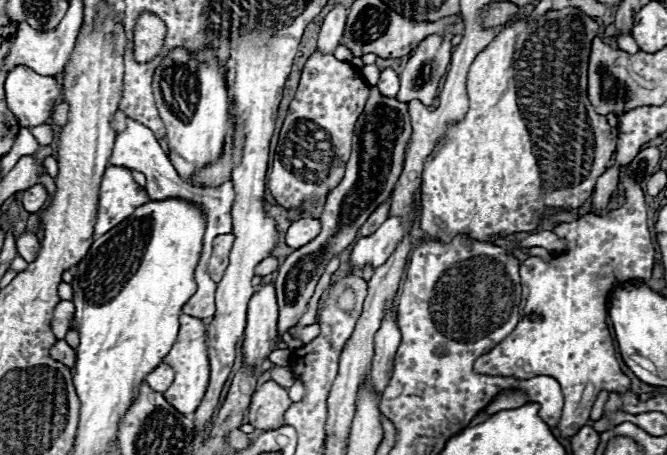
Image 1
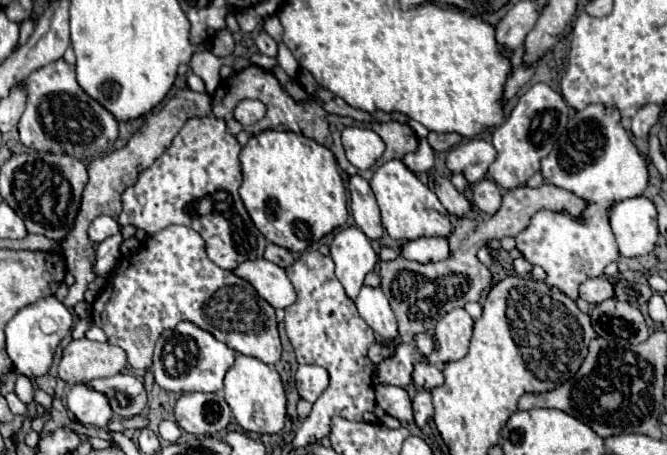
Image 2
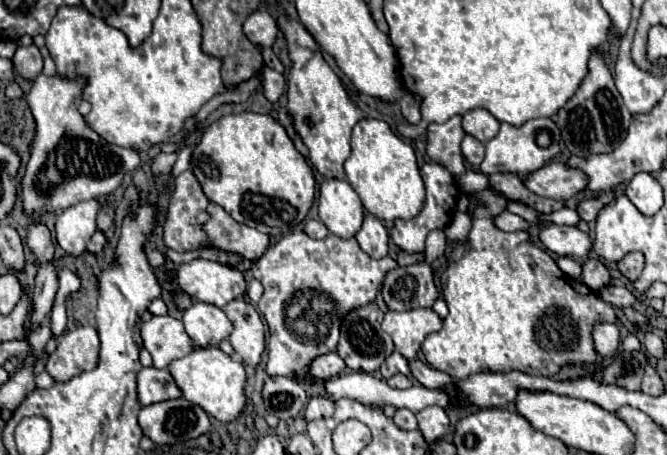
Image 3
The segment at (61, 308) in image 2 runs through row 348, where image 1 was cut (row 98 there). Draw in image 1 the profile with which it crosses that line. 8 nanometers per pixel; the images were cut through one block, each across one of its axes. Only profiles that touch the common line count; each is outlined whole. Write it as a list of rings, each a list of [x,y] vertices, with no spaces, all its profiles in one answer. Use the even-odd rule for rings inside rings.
[[[16,66],[6,76],[8,108],[20,126],[44,124],[60,94],[60,86],[52,76],[42,76],[28,66]]]

